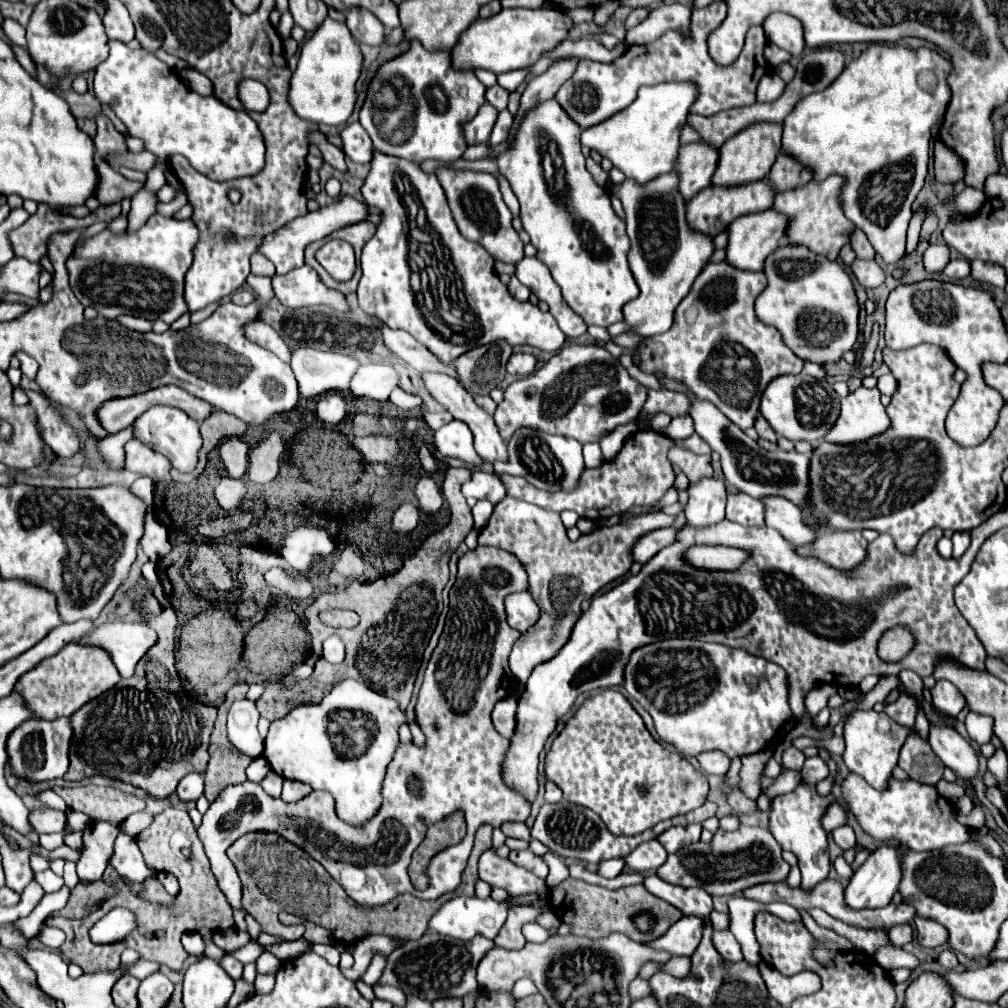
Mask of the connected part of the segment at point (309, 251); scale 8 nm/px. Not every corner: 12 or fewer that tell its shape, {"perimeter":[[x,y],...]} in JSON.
{"perimeter":[[314,241],[304,249],[306,265],[320,269],[320,265],[314,259],[316,249],[324,245],[324,241]]}

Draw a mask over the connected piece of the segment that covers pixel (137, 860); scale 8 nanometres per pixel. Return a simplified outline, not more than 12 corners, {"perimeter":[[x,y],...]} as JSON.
{"perimeter":[[126,833],[116,837],[112,865],[126,883],[152,877]]}

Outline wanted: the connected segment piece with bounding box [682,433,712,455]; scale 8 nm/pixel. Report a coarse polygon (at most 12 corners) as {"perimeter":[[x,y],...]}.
{"perimeter":[[694,433],[682,445],[698,455],[712,453],[700,435]]}

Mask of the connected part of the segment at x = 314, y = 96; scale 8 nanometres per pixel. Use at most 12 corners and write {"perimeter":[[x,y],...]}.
{"perimeter":[[330,17],[300,51],[288,103],[344,125],[362,53]]}

